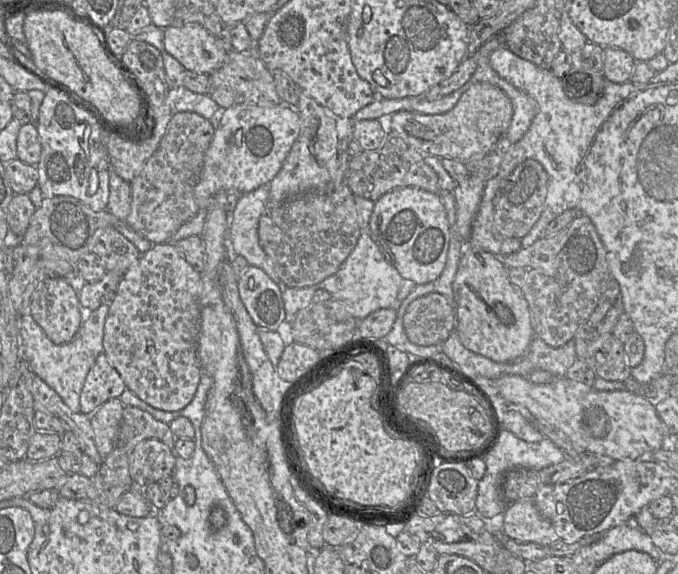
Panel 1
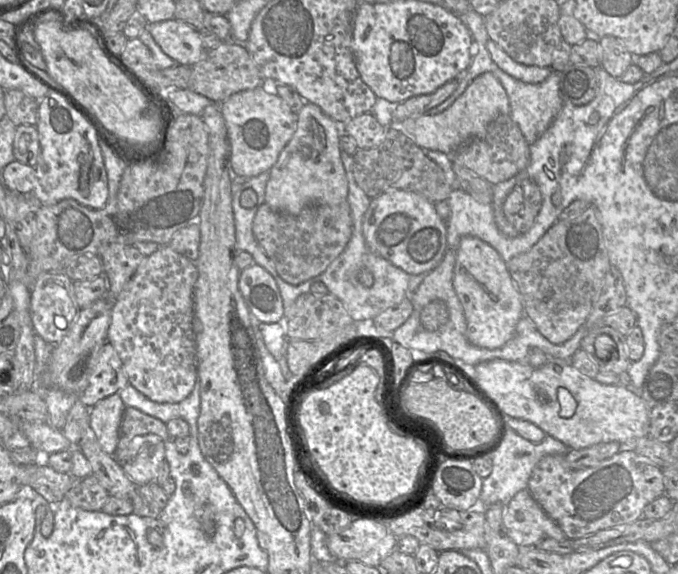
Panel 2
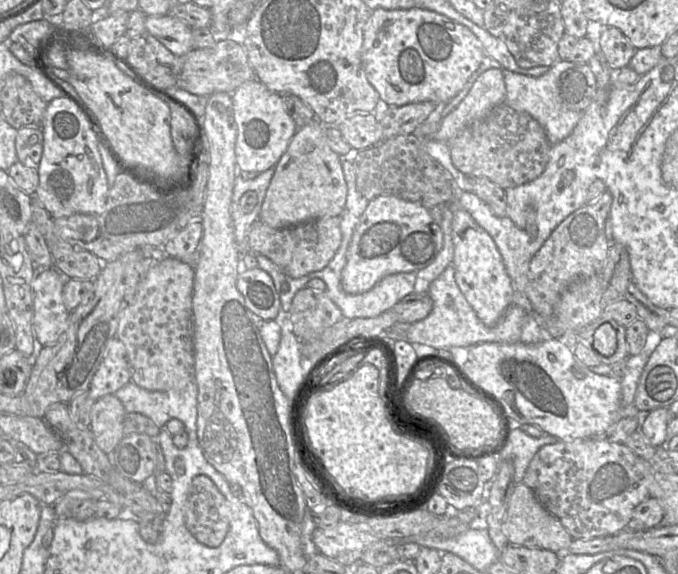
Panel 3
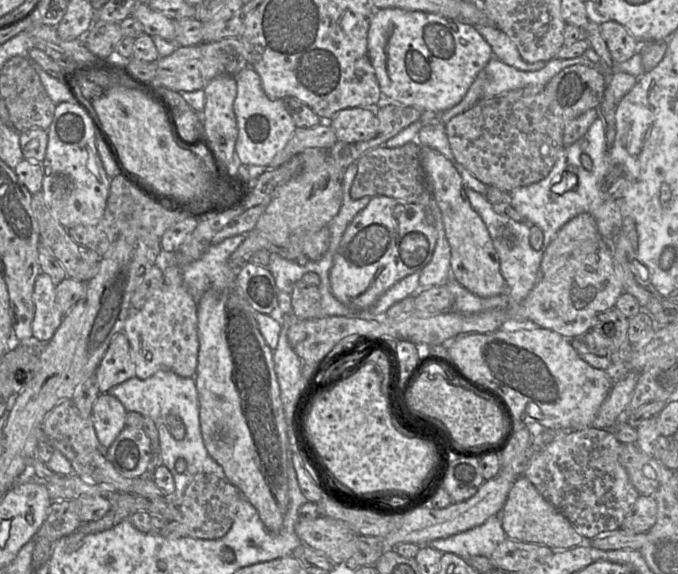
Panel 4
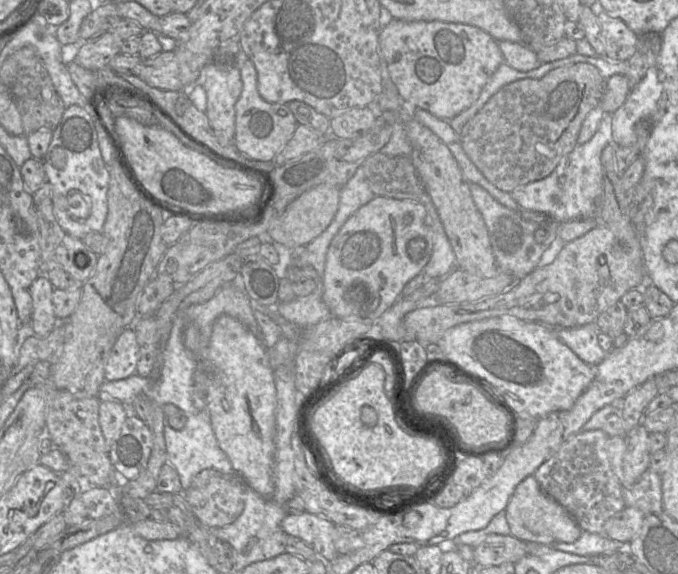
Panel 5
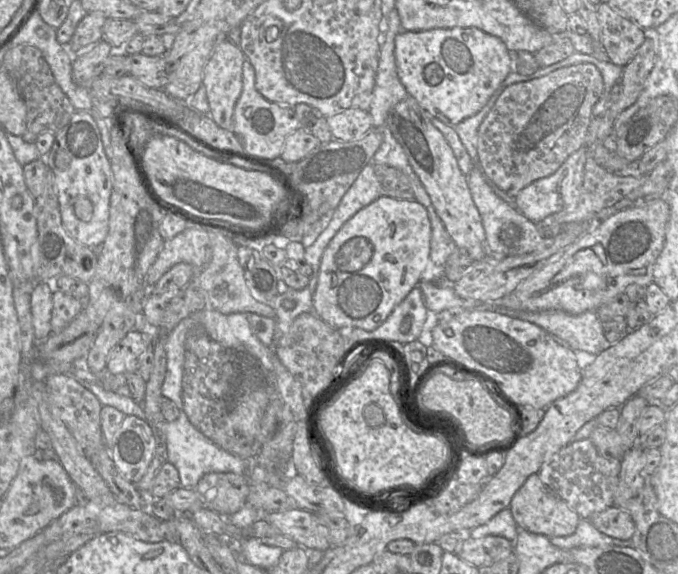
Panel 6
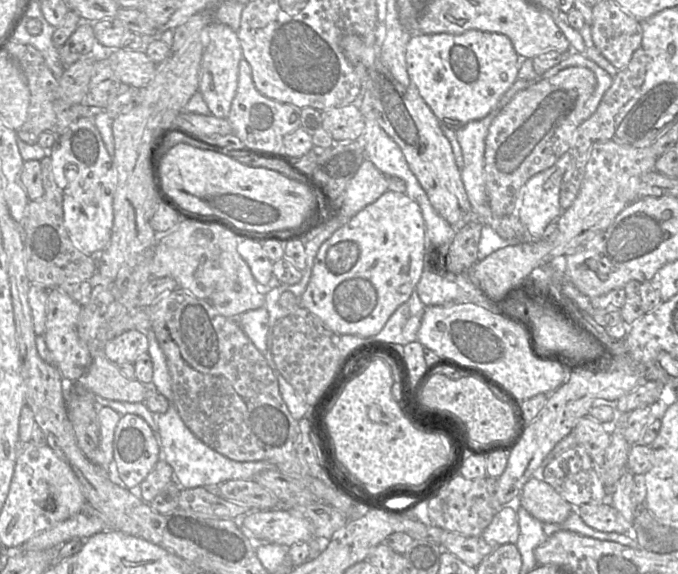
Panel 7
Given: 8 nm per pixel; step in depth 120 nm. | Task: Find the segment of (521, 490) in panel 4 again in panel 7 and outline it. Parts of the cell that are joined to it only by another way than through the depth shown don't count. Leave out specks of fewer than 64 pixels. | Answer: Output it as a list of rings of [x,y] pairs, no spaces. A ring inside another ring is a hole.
[[[539,475],[531,477],[524,485],[518,503],[542,523],[563,523],[572,512],[572,505]]]

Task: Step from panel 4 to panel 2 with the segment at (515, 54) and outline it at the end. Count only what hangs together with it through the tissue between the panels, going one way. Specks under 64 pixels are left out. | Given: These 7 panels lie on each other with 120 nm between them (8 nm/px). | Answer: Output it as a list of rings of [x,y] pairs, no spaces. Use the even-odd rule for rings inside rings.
[[[490,38],[487,42],[487,49],[492,60],[501,70],[525,83],[540,83],[552,72],[551,67],[538,67],[536,65],[525,65],[516,62]]]

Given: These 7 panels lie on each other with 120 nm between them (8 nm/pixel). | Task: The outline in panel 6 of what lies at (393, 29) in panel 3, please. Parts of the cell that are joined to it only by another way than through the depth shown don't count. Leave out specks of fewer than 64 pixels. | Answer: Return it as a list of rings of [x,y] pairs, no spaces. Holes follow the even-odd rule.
[[[474,27],[402,31],[395,37],[394,54],[398,77],[408,95],[430,116],[453,127],[478,113],[513,70],[513,53],[505,43],[499,37]]]

